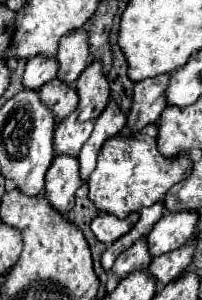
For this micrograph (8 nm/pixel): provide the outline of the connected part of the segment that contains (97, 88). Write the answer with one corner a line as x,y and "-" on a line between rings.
96,60
92,62
76,80
76,92
78,92
78,120
94,120
102,114
102,110
108,104
110,88
102,74
102,64

